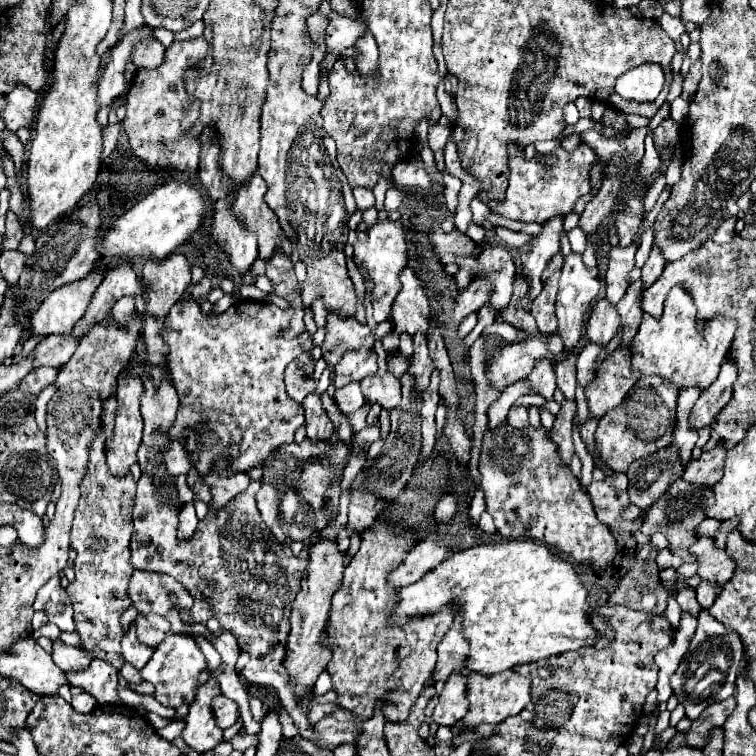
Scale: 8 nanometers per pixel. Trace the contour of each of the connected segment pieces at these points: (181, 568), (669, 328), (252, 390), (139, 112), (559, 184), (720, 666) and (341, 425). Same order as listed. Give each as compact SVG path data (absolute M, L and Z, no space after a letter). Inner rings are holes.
M143 474L137 482L137 498L133 506L135 532L129 544L131 566L135 570L169 574L179 580L193 596L191 624L217 618L227 632L237 636L239 648L251 658L243 668L247 682L275 688L283 708L293 718L301 736L313 740L313 726L307 720L307 706L313 694L297 704L291 686L287 684L287 670L281 664L289 636L291 604L299 592L299 584L307 566L307 550L295 556L287 544L279 544L275 540L255 506L255 494L259 488L261 482L251 482L249 488L239 492L221 512L207 514L187 542L179 542L176 537L178 516L173 510L174 499L157 492L155 478Z
M677 286L671 288L671 292L667 294L661 318L655 320L653 316L647 314L643 316L639 332L633 340L631 368L641 376L657 374L669 384L675 384L675 388L679 390L689 386L705 390L717 378L719 366L731 346L733 334L735 334L735 320L721 320L721 318L707 322L707 328L699 330L699 324L695 320L695 304L691 296L681 286Z
M179 300L171 308L163 340L169 344L171 354L167 356L167 368L152 368L150 378L158 386L163 374L167 374L177 390L181 404L175 424L169 428L171 440L181 440L191 454L191 464L199 476L207 476L215 468L215 460L231 448L231 464L223 472L247 472L253 466L261 466L267 456L283 444L293 442L295 430L303 424L303 406L291 400L285 392L283 372L291 360L313 348L311 336L303 332L299 338L281 338L281 330L289 324L293 310L281 310L269 302L247 302L241 300L227 308L219 316L205 316L195 300Z
M193 38L193 40L183 40L183 42L173 42L165 50L163 64L147 70L141 68L135 72L135 78L129 84L129 90L125 94L127 98L127 114L125 120L121 122L121 128L125 130L129 138L129 146L133 156L139 160L151 164L151 166L161 166L161 168L171 168L187 174L197 172L199 164L199 138L181 138L193 122L199 116L199 102L195 98L187 98L185 86L183 86L183 74L189 68L195 68L199 60L203 60L207 54L207 42L203 38ZM183 104L189 104L189 110L183 108Z
M519 144L508 145L509 153L509 188L503 202L487 200L484 192L477 193L493 212L507 216L511 220L519 222L547 222L551 216L565 216L575 206L577 198L587 194L591 190L589 170L597 162L597 154L591 150L589 144L579 144L573 152L565 152L563 148L557 148L555 152L547 154L543 162L537 158L527 160L523 148Z
M703 610L699 614L699 624L697 624L695 636L689 642L689 650L683 656L675 674L671 676L673 694L677 696L679 704L685 706L685 714L689 720L695 720L709 704L715 704L719 700L733 696L735 680L741 672L741 664L745 664L745 656L743 656L743 644L741 644L739 636L735 632L727 632L721 622L717 622L713 616L707 614L707 610ZM711 670L719 670L721 678L719 680L705 680L705 676ZM699 680L703 680L705 688L703 688L703 692L693 692L693 688L697 686Z
M321 396L321 402L323 402L323 408L327 408L327 414L331 416L331 422L333 422L333 428L335 428L339 440L343 440L345 444L351 444L353 432L351 432L351 424L349 424L347 416L337 408L337 404L335 404L333 398Z

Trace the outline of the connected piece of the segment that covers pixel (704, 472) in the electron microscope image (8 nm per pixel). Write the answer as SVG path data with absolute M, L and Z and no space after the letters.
M717 448L715 452L703 452L699 460L691 460L683 472L683 480L699 484L699 486L713 486L715 480L721 476L721 466L725 460L723 448Z

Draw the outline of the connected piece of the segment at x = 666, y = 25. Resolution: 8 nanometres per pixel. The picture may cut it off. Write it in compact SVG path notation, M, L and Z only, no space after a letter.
M663 14L663 16L659 18L659 24L661 24L661 28L667 32L667 36L673 38L675 42L679 42L681 34L685 32L685 26L683 26L681 18L673 18L673 16L669 16L669 14Z

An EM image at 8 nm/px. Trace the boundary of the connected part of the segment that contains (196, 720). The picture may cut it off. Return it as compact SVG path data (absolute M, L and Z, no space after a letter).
M211 676L201 688L195 702L189 708L185 718L185 730L181 732L183 742L193 748L195 752L207 752L215 748L215 744L223 742L223 730L217 728L215 716L211 712L211 700L221 694L219 682Z

